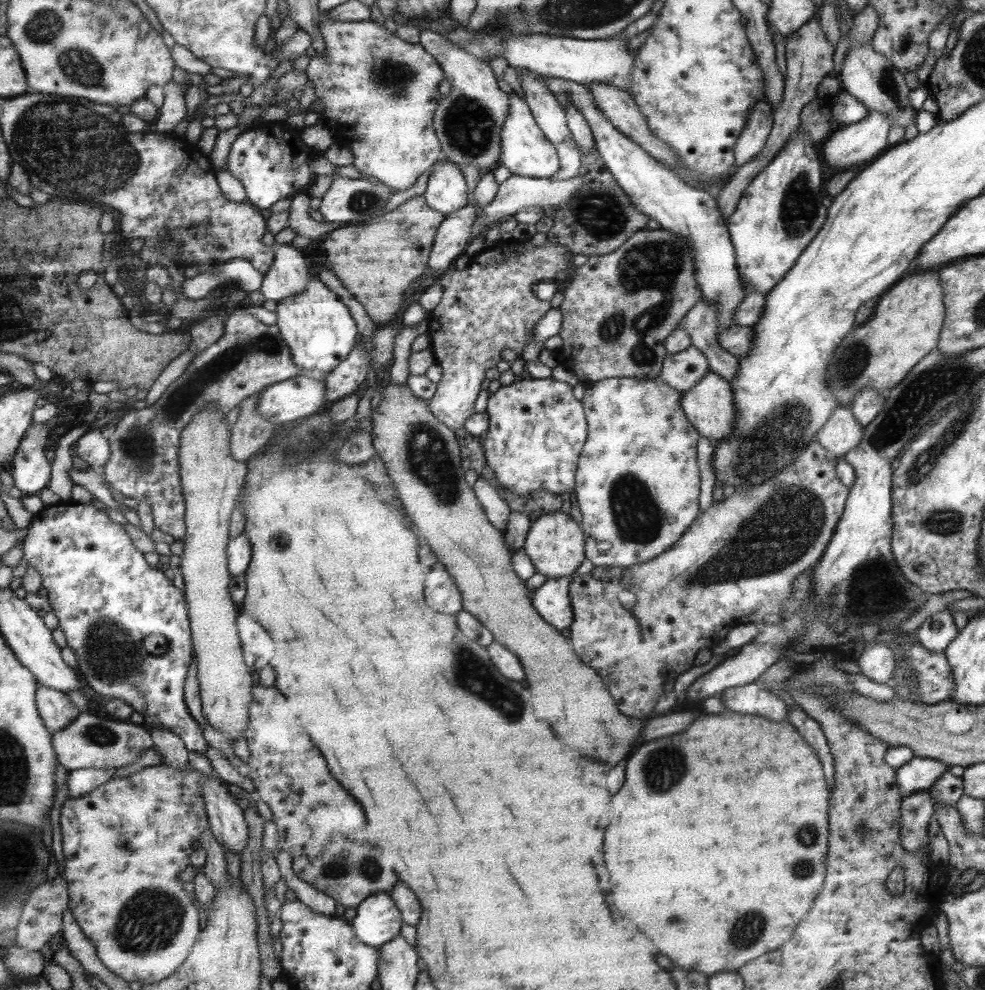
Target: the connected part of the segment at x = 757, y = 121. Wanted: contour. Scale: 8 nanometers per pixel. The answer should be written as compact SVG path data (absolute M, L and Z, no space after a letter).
M759 100L747 108L745 124L733 144L738 167L747 164L763 148L773 124L773 114L774 110L766 100Z

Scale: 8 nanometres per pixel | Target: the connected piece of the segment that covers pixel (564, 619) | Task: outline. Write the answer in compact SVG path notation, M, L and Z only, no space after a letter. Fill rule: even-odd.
M585 559L580 568L571 575L547 579L538 588L533 589L533 606L549 626L566 633L573 622L573 611L568 597L569 582L575 574L588 574L594 567Z

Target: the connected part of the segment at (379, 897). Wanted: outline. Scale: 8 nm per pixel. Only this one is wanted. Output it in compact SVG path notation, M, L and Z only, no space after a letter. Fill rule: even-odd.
M385 892L365 898L355 908L355 916L351 920L357 938L367 946L377 947L399 935L402 921L400 909L392 896Z

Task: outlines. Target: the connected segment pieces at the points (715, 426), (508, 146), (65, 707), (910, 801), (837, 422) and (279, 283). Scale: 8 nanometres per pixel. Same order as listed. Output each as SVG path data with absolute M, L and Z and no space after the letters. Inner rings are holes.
M707 370L701 380L689 390L680 392L681 406L688 420L696 428L697 434L703 438L711 440L712 444L717 444L719 440L725 440L731 430L733 430L734 396L732 387L718 374L713 374L712 370Z
M514 91L509 92L509 116L501 127L500 166L505 166L511 175L529 178L551 178L560 168L559 155L555 147L545 138L543 131L536 125L535 116L527 103Z
M40 685L38 688L37 706L39 707L39 714L44 718L47 729L53 735L71 725L82 713L71 702L67 693L45 685Z
M915 791L901 799L901 846L910 853L925 852L928 822L934 812L933 800L927 791Z
M836 407L829 420L817 430L816 441L825 450L841 457L859 445L863 429L848 407Z
M277 245L272 266L263 276L259 293L266 300L277 303L279 300L290 298L307 285L309 268L305 258L298 249L291 245Z

